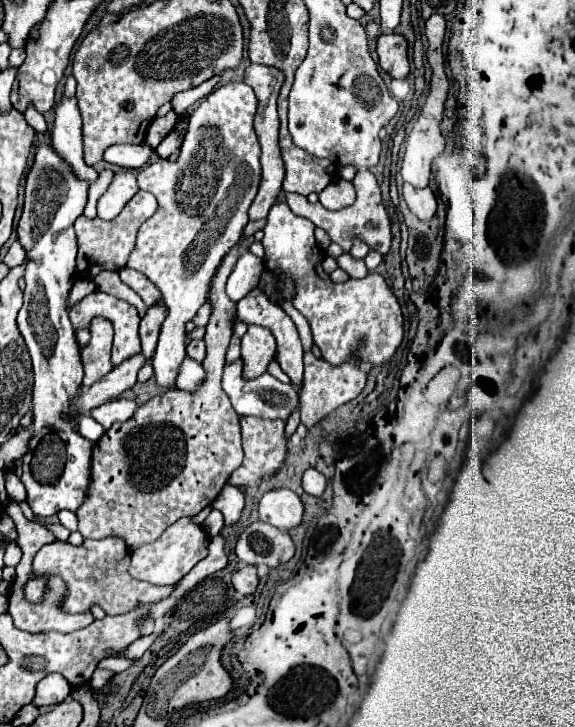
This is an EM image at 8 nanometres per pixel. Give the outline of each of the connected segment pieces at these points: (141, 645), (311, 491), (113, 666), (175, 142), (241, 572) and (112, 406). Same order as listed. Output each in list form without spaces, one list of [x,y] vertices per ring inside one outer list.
[[[152,633],[152,635],[148,635],[148,637],[140,637],[140,639],[136,639],[124,653],[122,653],[122,657],[130,657],[130,659],[140,659],[142,655],[144,655],[144,651],[152,645],[152,641],[156,639],[156,633]]]
[[[306,469],[304,475],[302,475],[302,489],[308,495],[320,497],[324,493],[324,489],[326,489],[326,477],[322,473],[318,473],[316,469]]]
[[[111,657],[100,661],[100,663],[98,664],[98,668],[108,669],[117,674],[126,670],[132,663],[133,663],[133,660],[116,659],[116,657]]]
[[[170,133],[158,147],[156,147],[156,155],[160,157],[160,159],[166,159],[166,157],[170,157],[176,149],[180,149],[180,145],[182,145],[182,139],[184,139],[184,133],[180,135],[180,137],[176,137],[174,133]]]
[[[246,565],[246,567],[240,567],[238,571],[234,571],[232,585],[240,595],[252,595],[256,591],[256,587],[258,587],[256,567],[254,565]]]
[[[112,399],[96,409],[90,411],[90,415],[108,431],[112,423],[116,421],[128,421],[136,411],[136,403],[128,399]]]

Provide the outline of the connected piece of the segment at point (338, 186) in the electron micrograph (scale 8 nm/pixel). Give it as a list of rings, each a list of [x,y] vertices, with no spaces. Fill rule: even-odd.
[[[336,179],[334,183],[330,183],[330,187],[326,187],[324,191],[318,193],[318,201],[332,211],[344,209],[348,205],[352,205],[356,199],[356,191],[354,185],[350,181],[344,179]]]

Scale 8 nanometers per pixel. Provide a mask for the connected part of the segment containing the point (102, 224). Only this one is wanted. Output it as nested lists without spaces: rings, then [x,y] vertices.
[[[140,190],[122,209],[122,213],[114,221],[102,221],[102,219],[86,219],[78,217],[76,223],[76,235],[78,235],[78,265],[76,275],[80,279],[94,279],[100,271],[118,271],[126,267],[126,259],[134,249],[136,233],[140,225],[154,215],[158,207],[158,201],[152,193]]]

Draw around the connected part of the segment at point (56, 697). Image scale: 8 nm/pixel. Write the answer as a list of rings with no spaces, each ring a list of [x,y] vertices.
[[[50,673],[38,683],[34,703],[38,707],[42,707],[42,705],[58,705],[68,695],[70,695],[70,685],[66,683],[66,679],[62,675],[58,675],[58,673]]]

